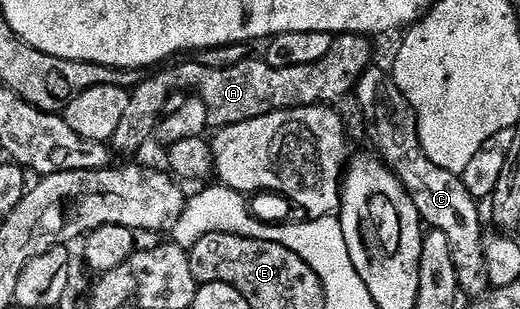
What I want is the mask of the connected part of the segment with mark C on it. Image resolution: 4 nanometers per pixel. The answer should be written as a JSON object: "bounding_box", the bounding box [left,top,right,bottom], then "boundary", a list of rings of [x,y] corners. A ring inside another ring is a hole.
{"bounding_box":[353,65,485,264],"boundary":[[[378,65],[368,67],[355,87],[353,99],[363,110],[363,123],[367,126],[372,145],[379,150],[376,151],[378,158],[403,182],[409,197],[413,197],[413,205],[417,205],[420,220],[430,230],[440,231],[449,237],[456,264],[482,264],[485,259],[485,234],[483,223],[479,220],[480,204],[467,192],[460,176],[449,173],[449,169],[441,169],[441,165],[433,165],[433,161],[425,157],[415,116],[394,78],[388,72],[386,75]]]}

